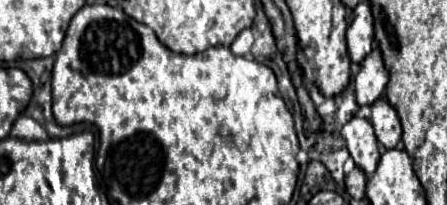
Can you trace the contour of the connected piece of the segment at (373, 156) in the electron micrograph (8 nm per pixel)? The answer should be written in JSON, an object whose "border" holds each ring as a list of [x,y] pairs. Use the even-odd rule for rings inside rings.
{"border":[[[352,117],[342,127],[342,137],[344,141],[348,141],[348,151],[350,157],[356,161],[356,167],[360,167],[366,175],[372,175],[380,161],[380,149],[372,123],[368,119]]]}

